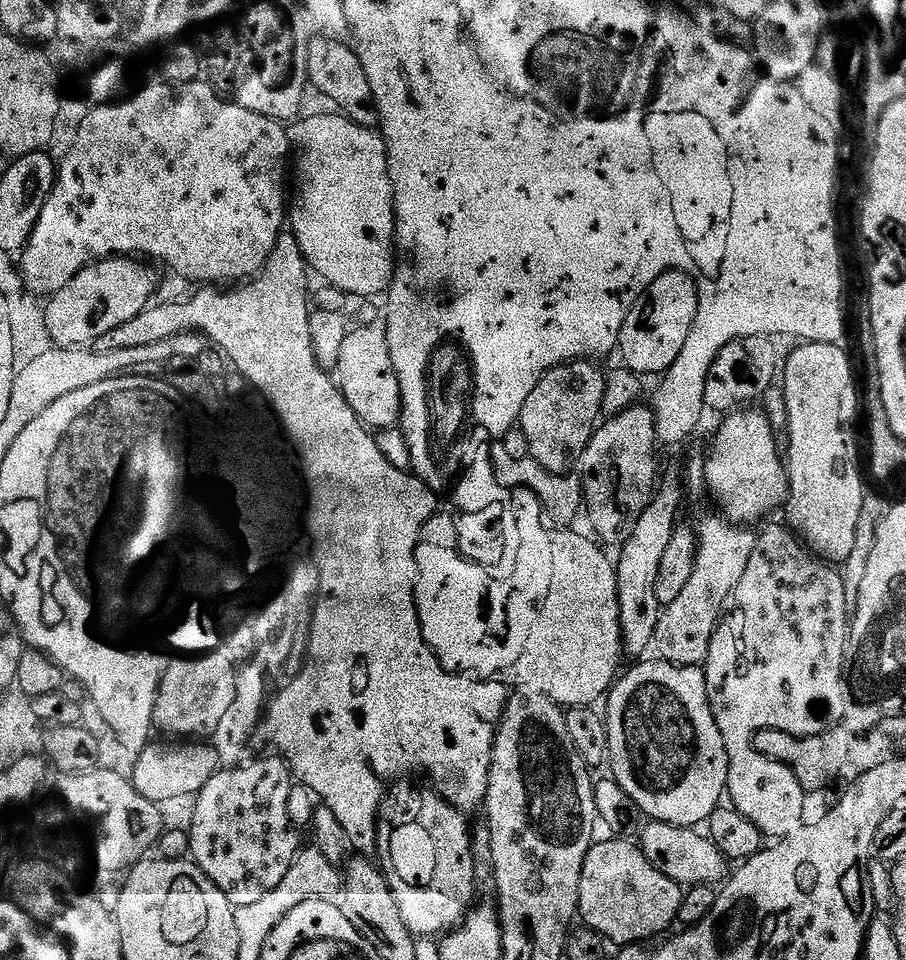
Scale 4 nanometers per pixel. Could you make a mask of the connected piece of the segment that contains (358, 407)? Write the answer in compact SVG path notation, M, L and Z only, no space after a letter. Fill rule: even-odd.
M353 327L342 350L338 353L338 362L334 369L336 387L346 398L350 410L369 430L394 428L400 422L400 387L394 362L390 358L388 333L383 327Z

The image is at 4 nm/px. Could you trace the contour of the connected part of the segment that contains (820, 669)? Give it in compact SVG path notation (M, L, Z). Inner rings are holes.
M787 527L784 528L768 528L764 533L761 531L757 535L754 554L750 554L746 574L742 574L742 582L738 582L734 593L734 605L736 604L737 610L740 611L740 624L733 626L732 640L728 640L728 632L724 629L724 626L717 627L708 647L708 657L704 659L702 665L706 678L706 690L714 714L714 722L718 722L718 730L722 734L722 742L726 746L726 754L728 755L728 786L726 792L730 797L731 807L737 808L743 816L750 818L750 822L754 822L754 826L758 826L758 830L766 838L783 838L800 829L806 820L806 817L804 817L806 793L799 785L798 778L786 765L754 752L752 739L755 734L769 728L770 730L784 731L786 734L797 737L818 735L828 728L839 725L844 720L842 719L843 716L848 712L848 706L850 707L849 681L846 679L846 659L844 657L848 630L846 628L846 586L844 585L843 575L833 565L813 555L795 532Z

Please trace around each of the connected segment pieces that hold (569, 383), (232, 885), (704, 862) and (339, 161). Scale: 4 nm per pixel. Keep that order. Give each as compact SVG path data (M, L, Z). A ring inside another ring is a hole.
M569 362L559 368L551 368L542 382L534 386L534 394L526 398L526 406L522 406L518 427L529 442L529 457L554 477L567 477L577 471L597 427L596 415L599 417L602 412L598 394L605 391L606 383L596 366L592 362Z
M271 755L266 757L265 760L252 760L249 764L242 765L241 768L226 768L224 766L213 774L213 777L210 778L206 786L202 787L198 797L195 799L193 818L190 821L190 827L187 829L190 860L229 899L234 908L253 905L254 902L261 901L270 890L277 889L282 883L282 878L289 874L290 868L297 858L297 853L302 848L302 843L300 843L301 833L294 830L290 822L290 790L294 783L292 769L288 767L287 763L279 755Z
M648 822L639 833L638 846L644 851L645 858L666 878L670 878L681 886L697 884L719 885L729 875L730 864L719 850L712 845L707 835L696 828L679 828L673 824L657 824ZM721 879L721 880L720 880ZM720 880L720 881L719 881Z
M343 114L335 115L305 115L287 129L294 168L296 164L296 172L300 175L296 205L290 208L290 232L296 237L309 269L315 275L317 272L325 285L337 287L350 298L380 298L392 287L392 273L398 259L396 207L388 169L388 151L384 149L384 138L379 131L363 128Z

